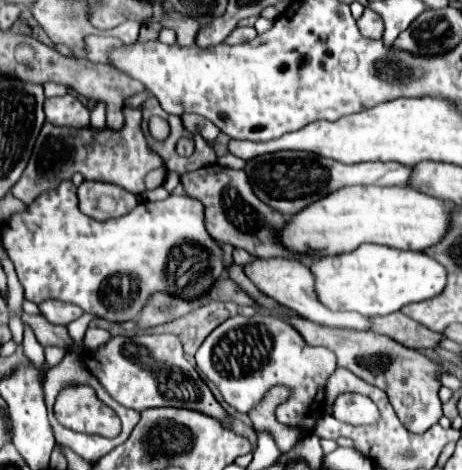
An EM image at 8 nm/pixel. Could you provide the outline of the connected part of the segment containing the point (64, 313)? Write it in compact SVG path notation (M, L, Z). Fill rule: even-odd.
M42 301L38 307L40 307L40 313L54 325L68 325L70 321L82 315L80 307L60 303L60 301Z

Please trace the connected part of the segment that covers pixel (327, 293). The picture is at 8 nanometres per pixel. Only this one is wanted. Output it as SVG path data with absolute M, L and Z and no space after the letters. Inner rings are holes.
M364 243L356 251L344 253L344 255L334 255L334 257L324 257L314 261L312 273L316 277L316 291L318 299L334 309L334 311L356 311L366 317L378 317L378 315L388 315L394 311L400 311L404 305L418 303L432 299L444 291L446 285L446 269L426 253L418 251L404 251L404 249L394 249L386 245L376 245L376 243Z

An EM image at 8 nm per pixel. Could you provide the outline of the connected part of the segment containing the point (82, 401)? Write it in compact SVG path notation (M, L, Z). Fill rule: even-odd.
M68 387L60 393L54 405L54 415L64 427L102 437L120 433L120 419L106 407L90 387Z

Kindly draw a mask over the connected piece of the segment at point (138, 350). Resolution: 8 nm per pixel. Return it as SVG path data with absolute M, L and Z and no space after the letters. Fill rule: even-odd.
M138 333L138 335L114 335L106 345L102 345L96 351L86 351L82 355L84 367L98 379L98 383L106 389L106 393L116 399L120 405L134 409L134 411L144 411L150 407L184 407L184 409L196 409L198 413L204 413L208 417L216 417L226 429L228 425L228 413L224 407L216 401L204 379L198 375L196 367L184 357L184 349L180 345L180 339L176 335L164 333L164 335L154 335L154 333Z

